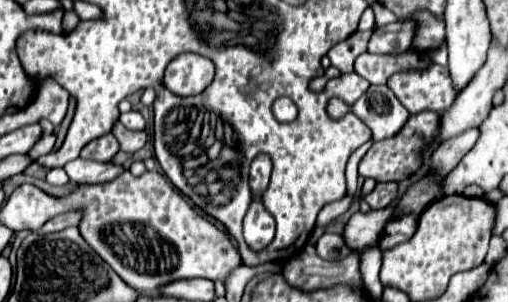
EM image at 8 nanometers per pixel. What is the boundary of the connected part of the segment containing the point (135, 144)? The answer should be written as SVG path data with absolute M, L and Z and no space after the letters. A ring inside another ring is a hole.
M119 120L115 122L115 126L113 126L111 132L113 132L113 136L119 140L121 150L123 150L123 152L129 152L129 154L141 150L141 148L145 146L145 142L147 142L147 134L145 134L145 132L127 130Z

